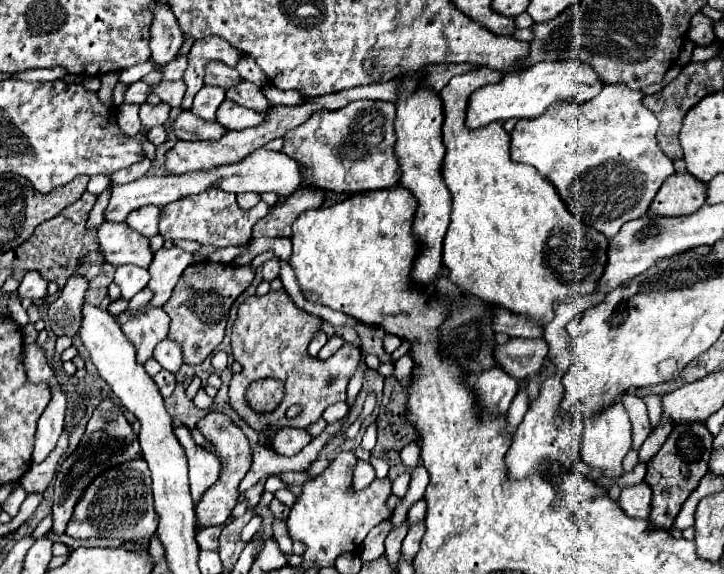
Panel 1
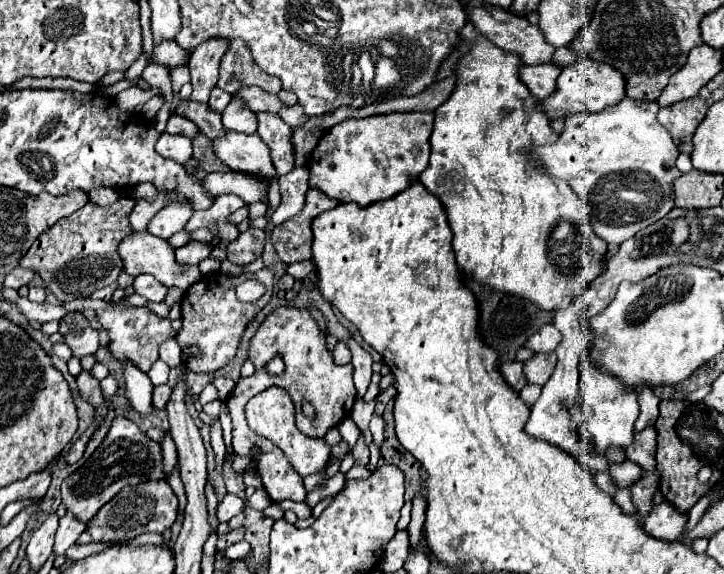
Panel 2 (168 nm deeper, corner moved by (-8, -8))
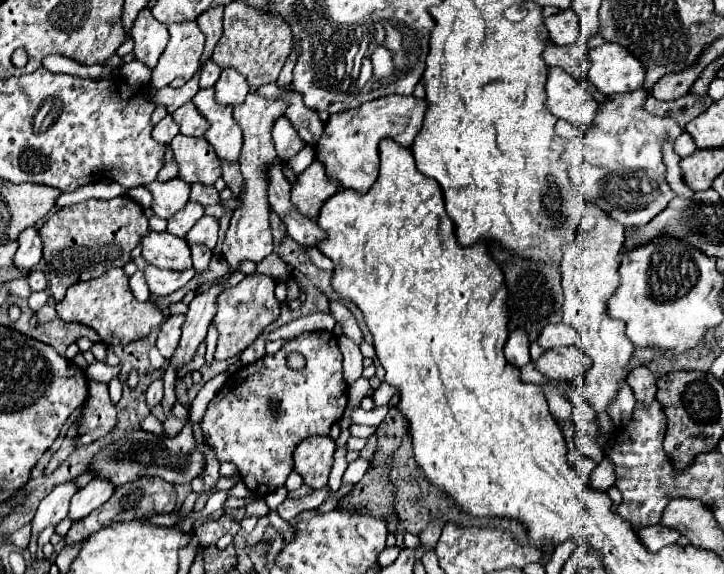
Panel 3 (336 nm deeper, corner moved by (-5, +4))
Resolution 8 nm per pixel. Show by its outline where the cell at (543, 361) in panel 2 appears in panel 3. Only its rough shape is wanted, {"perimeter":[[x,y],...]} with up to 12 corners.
{"perimeter":[[581,346],[547,350],[535,366],[547,378],[585,380]]}

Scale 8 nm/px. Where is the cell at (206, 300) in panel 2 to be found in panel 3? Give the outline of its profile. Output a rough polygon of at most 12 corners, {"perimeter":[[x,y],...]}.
{"perimeter":[[271,276],[217,298],[215,360],[235,360],[281,314]]}

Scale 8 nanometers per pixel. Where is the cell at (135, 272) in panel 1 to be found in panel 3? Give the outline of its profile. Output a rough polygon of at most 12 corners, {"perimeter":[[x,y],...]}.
{"perimeter":[[145,266],[151,294],[173,294],[195,276],[195,268],[173,272]]}

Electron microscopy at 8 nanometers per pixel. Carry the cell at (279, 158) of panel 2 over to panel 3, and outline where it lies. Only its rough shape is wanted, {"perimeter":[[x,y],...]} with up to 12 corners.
{"perimeter":[[285,116],[273,126],[277,156],[293,158],[305,146]]}

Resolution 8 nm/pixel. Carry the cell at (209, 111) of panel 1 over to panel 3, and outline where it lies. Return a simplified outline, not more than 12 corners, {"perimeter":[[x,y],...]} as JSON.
{"perimeter":[[207,60],[199,74],[199,86],[211,88],[221,68]]}

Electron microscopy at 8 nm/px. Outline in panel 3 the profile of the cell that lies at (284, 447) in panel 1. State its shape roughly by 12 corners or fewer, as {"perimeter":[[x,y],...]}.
{"perimeter":[[313,436],[295,448],[295,472],[327,486],[335,442]]}

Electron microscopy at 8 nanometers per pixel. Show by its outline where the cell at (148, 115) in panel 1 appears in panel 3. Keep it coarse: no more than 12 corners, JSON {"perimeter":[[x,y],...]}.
{"perimeter":[[193,102],[183,104],[171,116],[185,136],[203,136],[209,122]]}

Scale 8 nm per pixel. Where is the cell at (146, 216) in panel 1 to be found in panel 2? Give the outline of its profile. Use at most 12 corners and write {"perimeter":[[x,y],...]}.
{"perimeter":[[170,204],[150,222],[148,232],[168,240],[192,216],[192,206]]}

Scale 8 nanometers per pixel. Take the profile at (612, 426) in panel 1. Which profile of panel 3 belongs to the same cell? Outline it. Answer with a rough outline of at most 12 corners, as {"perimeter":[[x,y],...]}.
{"perimeter":[[587,202],[565,244],[563,322],[593,360],[581,396],[605,412],[633,344],[607,314],[625,228]]}

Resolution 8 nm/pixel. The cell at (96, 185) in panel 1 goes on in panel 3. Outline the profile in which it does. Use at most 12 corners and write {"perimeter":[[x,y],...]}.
{"perimeter":[[117,182],[87,184],[57,198],[55,206],[67,206],[89,198],[113,198],[127,190]]}

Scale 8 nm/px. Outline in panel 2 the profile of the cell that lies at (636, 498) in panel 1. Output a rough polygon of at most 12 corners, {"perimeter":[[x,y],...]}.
{"perimeter":[[672,504],[652,506],[644,530],[660,540],[678,540],[688,522]]}

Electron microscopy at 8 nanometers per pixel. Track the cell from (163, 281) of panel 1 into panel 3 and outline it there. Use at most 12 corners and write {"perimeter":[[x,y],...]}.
{"perimeter":[[203,216],[189,230],[187,242],[217,244],[219,220]]}

